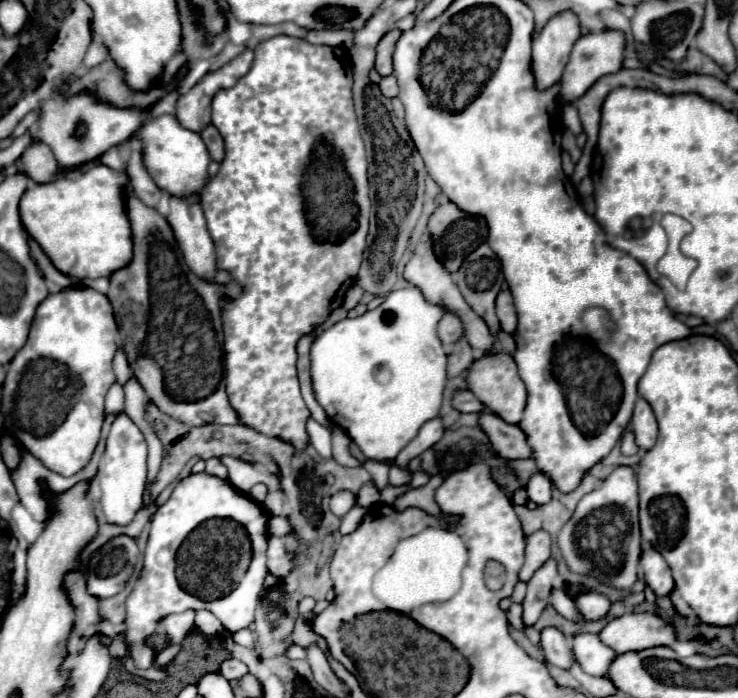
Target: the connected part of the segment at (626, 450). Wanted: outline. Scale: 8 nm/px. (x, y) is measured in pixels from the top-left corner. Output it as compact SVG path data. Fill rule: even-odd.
M630 430L624 432L624 436L622 436L622 454L632 456L632 454L638 454L638 452L640 452L640 448L634 442L634 434Z

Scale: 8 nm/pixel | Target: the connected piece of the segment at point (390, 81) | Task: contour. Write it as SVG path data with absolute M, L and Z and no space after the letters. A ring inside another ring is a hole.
M384 76L378 86L380 86L380 90L382 90L382 94L384 94L386 98L398 96L398 84L396 84L396 78L394 78L394 76Z

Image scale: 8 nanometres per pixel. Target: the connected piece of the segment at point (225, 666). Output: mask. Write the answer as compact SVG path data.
M230 658L230 660L222 662L220 674L222 674L224 678L228 678L228 680L240 680L244 674L248 674L248 666L246 666L244 662L240 662L240 660Z

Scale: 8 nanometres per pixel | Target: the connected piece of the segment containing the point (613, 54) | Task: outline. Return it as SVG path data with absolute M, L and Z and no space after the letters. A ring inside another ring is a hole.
M602 30L594 34L582 34L570 52L570 60L560 80L562 104L570 104L576 98L584 96L584 90L588 90L588 86L592 86L598 78L618 72L622 68L622 52L624 52L624 36L620 32Z

